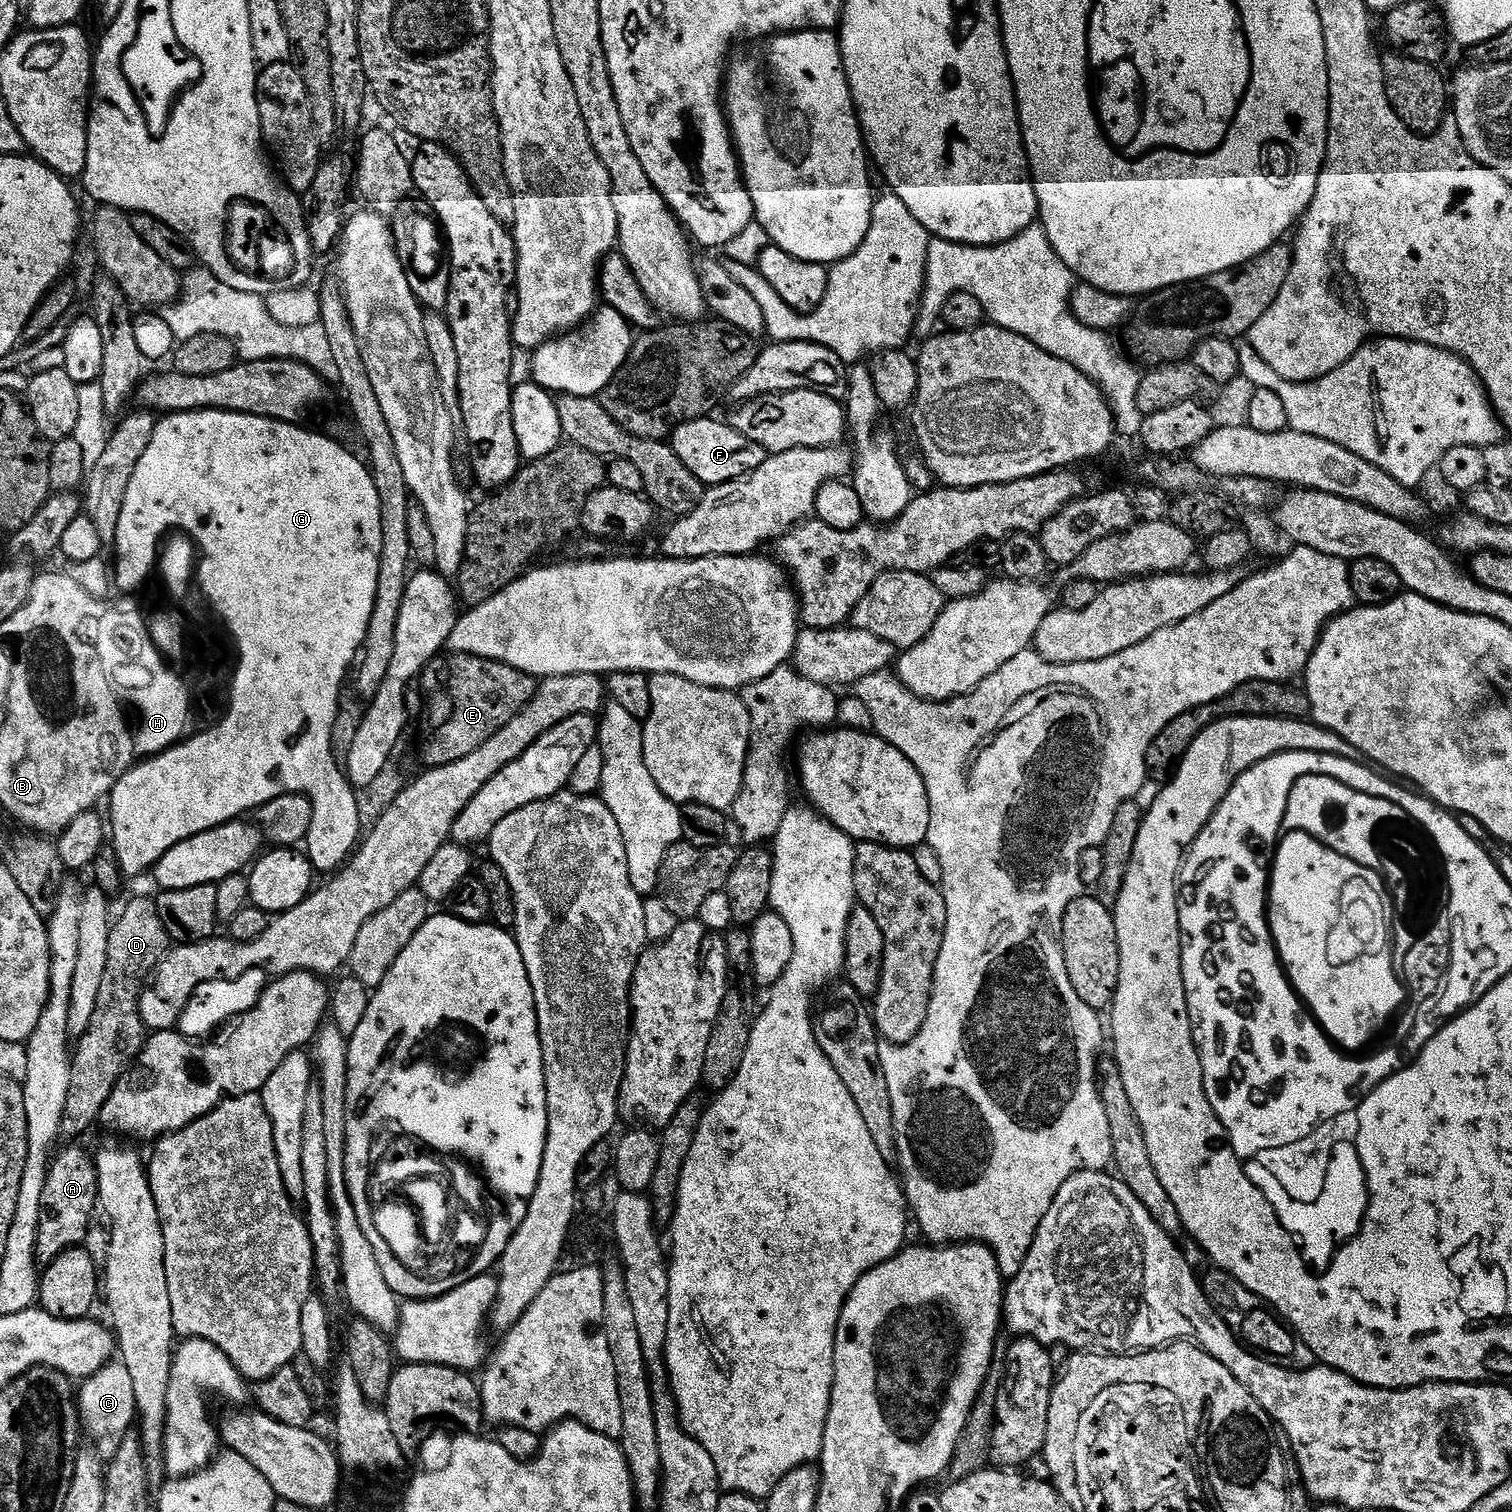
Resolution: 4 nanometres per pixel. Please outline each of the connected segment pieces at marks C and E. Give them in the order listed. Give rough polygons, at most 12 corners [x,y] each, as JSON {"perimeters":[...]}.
{"perimeters":[[[110,1363],[78,1388],[83,1427],[112,1458],[138,1420],[134,1378]],[[444,654],[422,673],[420,756],[458,762],[536,697],[537,677]]]}

